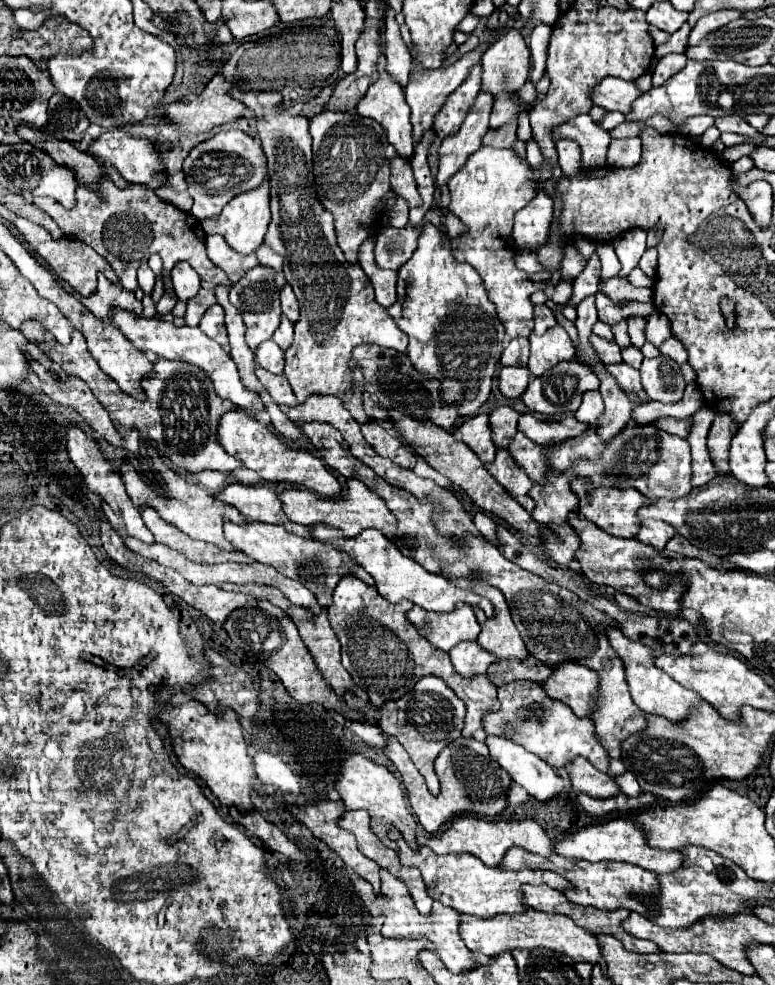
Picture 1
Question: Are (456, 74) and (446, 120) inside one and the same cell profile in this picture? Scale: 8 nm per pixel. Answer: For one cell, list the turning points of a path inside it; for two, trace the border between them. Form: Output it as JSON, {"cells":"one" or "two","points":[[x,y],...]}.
{"cells":"two","points":[[433,129],[434,118],[436,114],[439,114],[448,96],[464,83],[464,80],[468,78],[470,70],[474,66],[481,65]]}

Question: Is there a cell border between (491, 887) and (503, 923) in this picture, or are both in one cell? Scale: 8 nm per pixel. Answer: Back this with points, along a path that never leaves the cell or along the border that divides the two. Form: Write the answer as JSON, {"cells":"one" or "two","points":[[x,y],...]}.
{"cells":"two","points":[[460,913],[474,915],[478,918],[488,919],[493,918],[498,914],[519,914],[525,911],[527,907]]}

